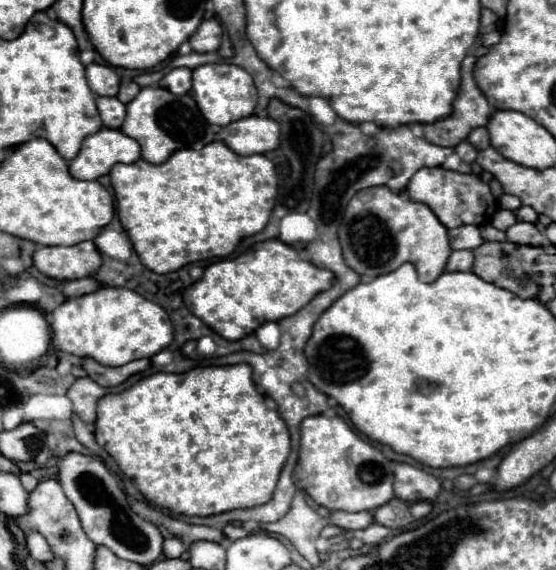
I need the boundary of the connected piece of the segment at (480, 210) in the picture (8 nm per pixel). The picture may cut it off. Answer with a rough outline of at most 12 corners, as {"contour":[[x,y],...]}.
{"contour":[[419,169],[409,199],[447,229],[487,225],[499,209],[473,173]]}

